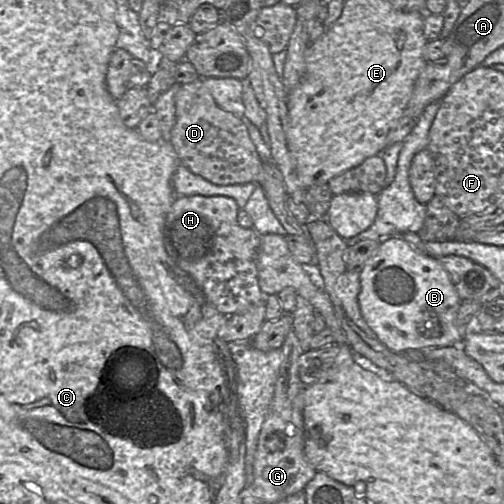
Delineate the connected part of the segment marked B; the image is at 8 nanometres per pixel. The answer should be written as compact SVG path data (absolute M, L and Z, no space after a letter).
M392 236L382 239L375 254L366 262L362 272L360 273L360 292L358 295L358 303L363 318L375 333L375 338L380 340L389 350L396 353L404 353L406 351L424 351L429 348L461 346L464 336L469 329L469 327L457 325L457 312L462 300L453 286L446 269L442 266L438 258L426 255L414 246L411 246L403 239L403 236Z

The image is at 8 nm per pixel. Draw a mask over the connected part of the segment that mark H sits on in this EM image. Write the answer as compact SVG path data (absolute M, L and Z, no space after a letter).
M179 196L166 216L163 242L172 260L194 280L223 315L247 311L265 302L259 288L256 258L260 235L238 224L239 207L227 196Z

